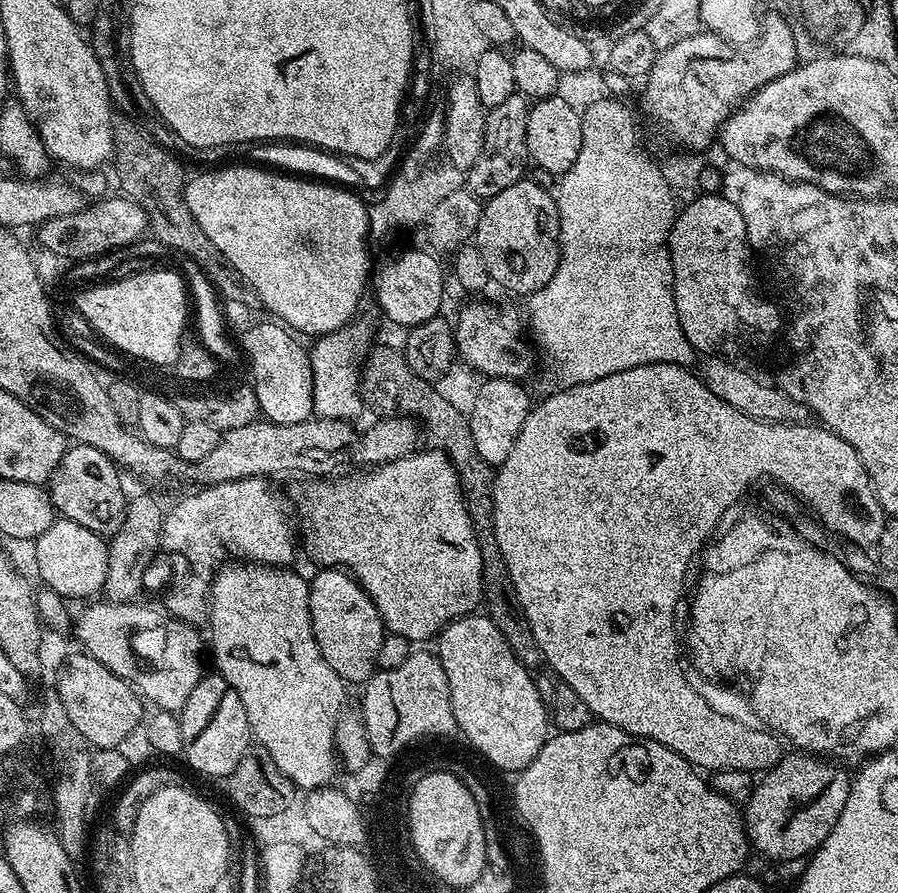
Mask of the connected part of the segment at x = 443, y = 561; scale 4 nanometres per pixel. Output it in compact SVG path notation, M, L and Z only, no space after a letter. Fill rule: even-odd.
M435 446L428 449L417 450L398 458L394 462L377 464L365 467L364 472L352 472L349 476L333 475L331 478L316 478L301 490L296 496L296 512L300 515L298 520L298 532L302 537L302 548L312 555L316 566L326 568L342 568L353 576L357 582L366 590L366 594L374 602L378 614L382 618L385 629L393 636L401 636L409 642L416 640L428 640L439 637L440 631L444 629L451 620L460 616L470 616L481 607L484 599L484 567L482 566L482 550L478 546L478 538L474 534L472 519L468 513L468 504L464 501L464 491L460 488L460 475L454 470L450 458L446 452L441 452Z

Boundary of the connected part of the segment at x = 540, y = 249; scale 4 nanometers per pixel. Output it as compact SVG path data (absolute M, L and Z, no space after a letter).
M525 178L514 182L514 186L506 186L502 194L487 197L480 210L474 243L486 261L488 279L493 285L501 284L521 298L536 292L554 278L560 261L560 215L555 195Z

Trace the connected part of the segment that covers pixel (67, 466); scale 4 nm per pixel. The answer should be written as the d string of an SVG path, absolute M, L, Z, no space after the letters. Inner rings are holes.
M73 443L65 447L46 487L52 504L63 519L78 522L78 526L86 526L86 530L94 530L99 536L110 538L118 526L122 526L129 501L129 497L124 496L124 484L119 474L117 465L109 456L102 454L102 450Z

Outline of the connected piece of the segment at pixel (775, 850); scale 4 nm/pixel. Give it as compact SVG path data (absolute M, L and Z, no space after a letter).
M799 750L789 751L781 755L779 762L763 773L764 776L755 781L752 797L743 805L742 815L744 829L748 831L749 845L759 855L775 862L786 859L811 857L820 844L834 830L834 822L838 822L838 814L848 806L848 790L850 776L847 776L831 759Z

